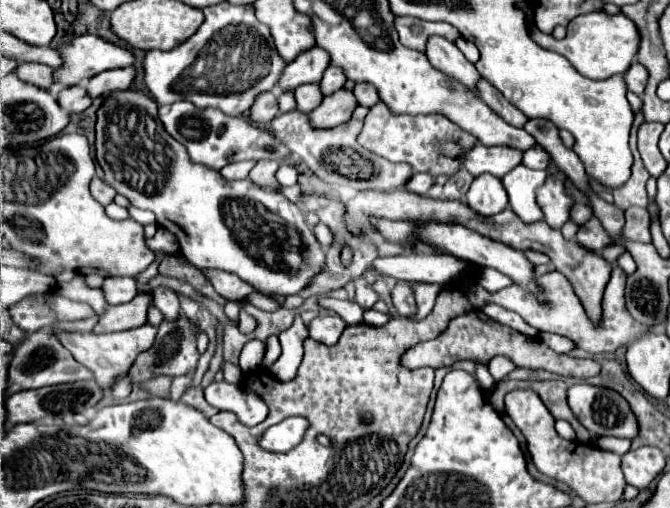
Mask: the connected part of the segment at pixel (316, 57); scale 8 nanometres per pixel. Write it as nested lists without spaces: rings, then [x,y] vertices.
[[[311,47],[285,67],[277,85],[281,91],[293,91],[305,83],[319,83],[323,71],[329,67],[329,55],[321,47]]]

